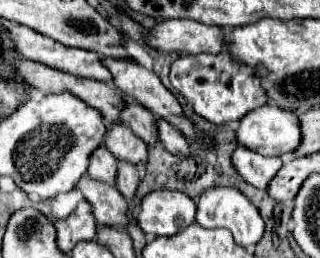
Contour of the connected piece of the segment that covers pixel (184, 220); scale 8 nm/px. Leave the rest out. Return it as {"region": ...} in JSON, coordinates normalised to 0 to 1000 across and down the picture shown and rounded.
{"region":[[[484,736],[441,775],[428,868],[453,907],[547,915],[609,853],[609,783],[553,736]]]}

